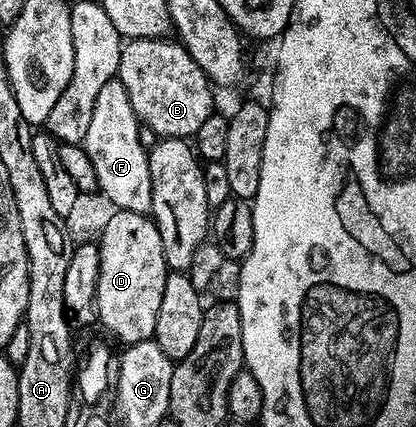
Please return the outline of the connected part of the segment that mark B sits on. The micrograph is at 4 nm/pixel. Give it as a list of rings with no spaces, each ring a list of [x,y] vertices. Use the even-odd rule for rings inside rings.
[[[126,39],[121,45],[116,79],[123,82],[138,121],[149,125],[158,138],[196,137],[199,126],[214,115],[214,89],[203,70],[199,70],[195,58],[176,39]]]

